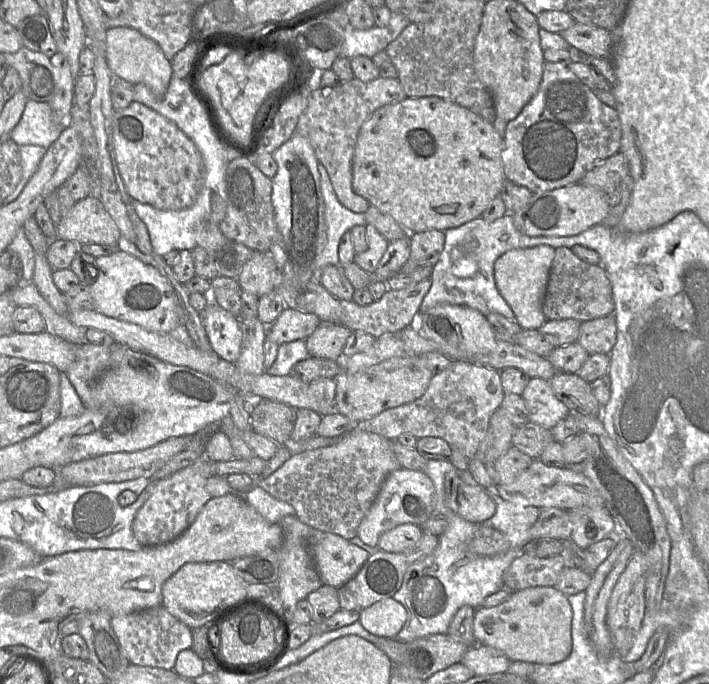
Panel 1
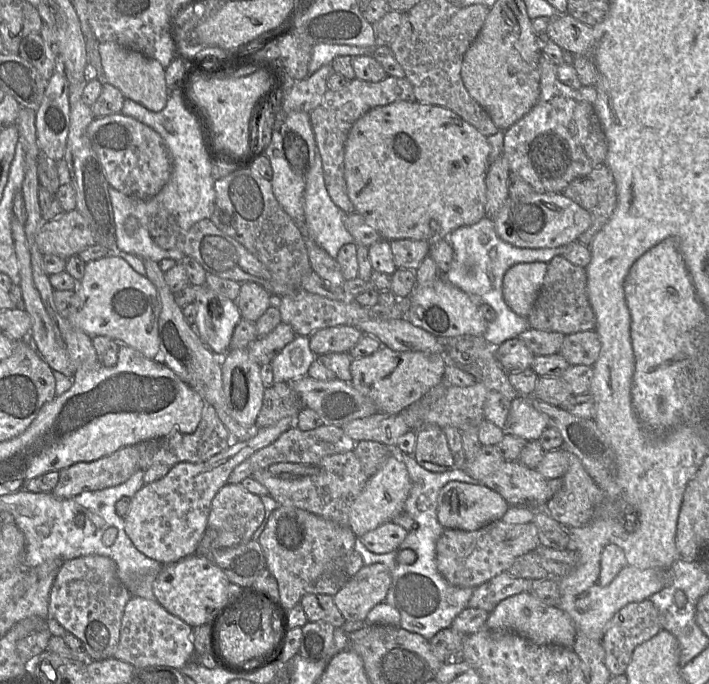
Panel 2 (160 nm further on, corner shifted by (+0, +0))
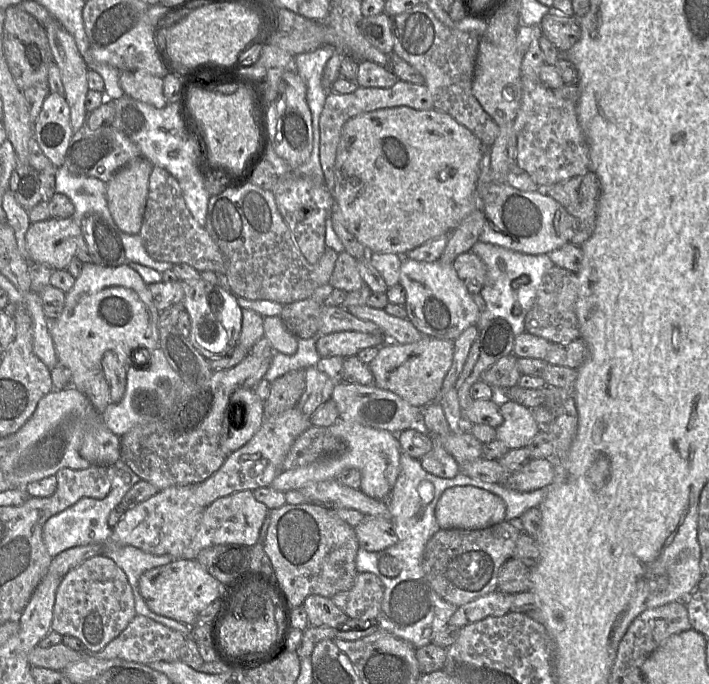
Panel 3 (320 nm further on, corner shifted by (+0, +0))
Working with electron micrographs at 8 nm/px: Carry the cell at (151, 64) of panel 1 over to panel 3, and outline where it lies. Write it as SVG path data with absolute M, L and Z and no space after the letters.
M121 71L119 84L125 95L157 109L168 104L163 93L163 78L146 71Z

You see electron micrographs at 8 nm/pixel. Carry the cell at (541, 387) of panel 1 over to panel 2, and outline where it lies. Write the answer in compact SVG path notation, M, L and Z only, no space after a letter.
M523 396L511 402L510 423L506 431L526 441L538 440L548 427L544 416Z

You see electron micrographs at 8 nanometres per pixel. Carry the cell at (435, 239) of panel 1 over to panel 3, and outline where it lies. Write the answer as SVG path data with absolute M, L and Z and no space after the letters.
M472 251L458 255L452 265L471 295L480 293L487 284L487 268Z

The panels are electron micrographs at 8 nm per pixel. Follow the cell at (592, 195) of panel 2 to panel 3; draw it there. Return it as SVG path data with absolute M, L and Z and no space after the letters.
M592 171L541 188L559 202L577 220L577 230L571 243L581 246L594 232L601 187Z

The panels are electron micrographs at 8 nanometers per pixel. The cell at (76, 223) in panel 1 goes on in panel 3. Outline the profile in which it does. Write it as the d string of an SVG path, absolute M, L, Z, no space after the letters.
M73 217L31 223L25 236L30 263L44 264L53 270L66 270L81 242L81 227Z

